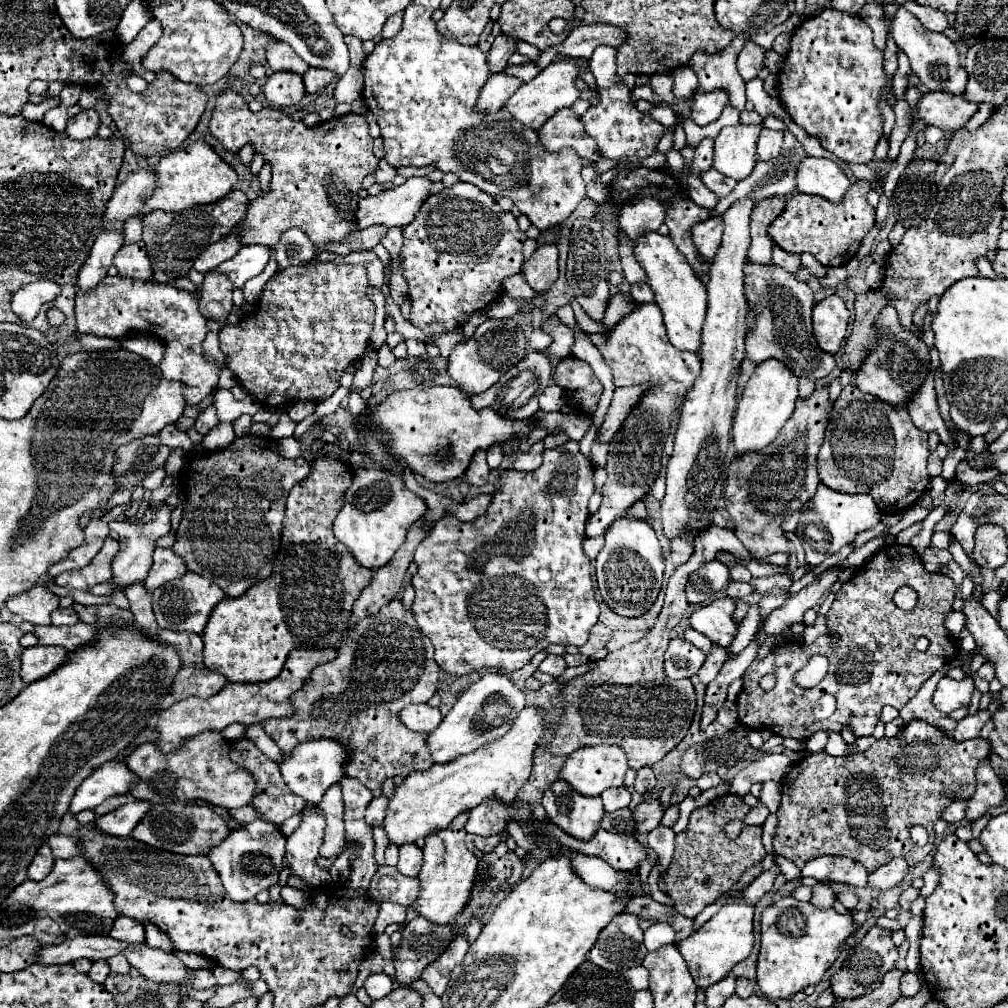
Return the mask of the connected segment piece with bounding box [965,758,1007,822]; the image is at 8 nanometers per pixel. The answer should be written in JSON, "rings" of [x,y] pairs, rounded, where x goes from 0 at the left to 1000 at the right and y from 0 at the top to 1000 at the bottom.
{"rings":[[[979,752],[971,756],[967,764],[967,772],[969,772],[969,782],[967,782],[967,788],[959,794],[959,808],[957,808],[957,813],[961,815],[975,810],[981,802],[987,802],[999,796],[995,774],[985,766]]]}

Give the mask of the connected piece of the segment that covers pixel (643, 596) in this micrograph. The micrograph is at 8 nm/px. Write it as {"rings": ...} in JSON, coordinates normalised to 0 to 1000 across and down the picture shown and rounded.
{"rings":[[[618,512],[616,516],[610,516],[600,528],[600,542],[590,554],[592,581],[596,593],[614,611],[636,611],[646,603],[656,585],[658,563],[658,548],[648,522],[642,516]]]}

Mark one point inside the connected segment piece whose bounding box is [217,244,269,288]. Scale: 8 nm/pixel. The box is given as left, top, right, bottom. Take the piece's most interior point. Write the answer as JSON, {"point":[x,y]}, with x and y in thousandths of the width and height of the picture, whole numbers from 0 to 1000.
{"point":[248,258]}

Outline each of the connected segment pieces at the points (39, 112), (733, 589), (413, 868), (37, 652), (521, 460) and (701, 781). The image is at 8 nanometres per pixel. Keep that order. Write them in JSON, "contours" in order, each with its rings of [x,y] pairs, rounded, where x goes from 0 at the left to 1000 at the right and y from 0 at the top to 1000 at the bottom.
{"contours":[[[[59,97],[49,99],[49,101],[43,99],[43,101],[39,101],[39,103],[27,101],[27,103],[23,105],[23,109],[19,111],[19,115],[25,117],[25,119],[35,119],[35,121],[39,121],[39,119],[43,119],[43,113],[45,113],[49,107],[55,107],[55,105],[59,105]]],[[[725,577],[721,583],[721,589],[727,595],[735,595],[735,593],[741,593],[743,589],[747,589],[747,581],[739,579],[739,577]]],[[[402,837],[402,839],[396,841],[394,863],[396,863],[400,869],[414,871],[416,863],[418,863],[418,857],[420,857],[420,849],[418,849],[418,843],[414,841],[414,837]]],[[[31,641],[23,645],[21,651],[21,673],[25,679],[31,679],[33,675],[39,675],[53,667],[61,657],[64,657],[66,645],[61,641]]],[[[535,438],[528,441],[525,448],[519,448],[511,454],[509,464],[511,466],[531,466],[537,462],[537,450],[539,450],[539,438]]],[[[704,766],[696,769],[691,774],[691,781],[694,782],[695,785],[699,785],[706,781],[712,780],[716,776],[716,773],[712,770],[710,766]]]]}

